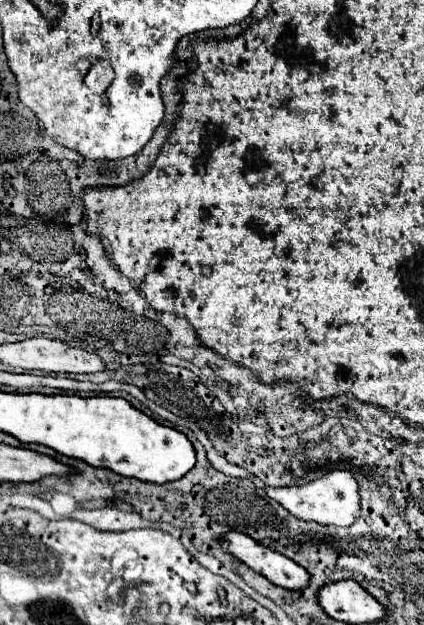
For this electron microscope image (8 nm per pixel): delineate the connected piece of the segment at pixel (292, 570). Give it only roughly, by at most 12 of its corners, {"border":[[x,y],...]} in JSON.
{"border":[[236,530],[220,540],[234,558],[276,586],[310,580],[296,562]]}

